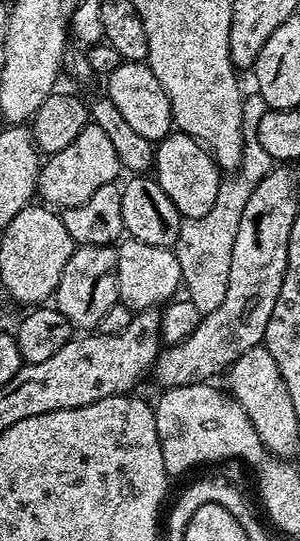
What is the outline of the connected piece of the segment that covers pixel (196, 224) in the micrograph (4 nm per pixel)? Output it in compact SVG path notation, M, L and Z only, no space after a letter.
M254 91L242 103L242 134L246 142L242 148L242 164L236 170L238 181L223 180L220 191L216 195L216 203L212 203L212 211L208 215L200 215L200 219L185 219L180 227L178 242L173 251L180 259L180 271L184 282L188 300L199 307L205 315L216 311L220 303L224 303L228 283L230 282L230 268L232 267L232 243L236 243L236 231L240 227L240 215L244 215L244 203L252 195L254 185L264 179L270 170L275 168L276 162L260 147L258 128L260 119L264 119L267 105L258 92Z

